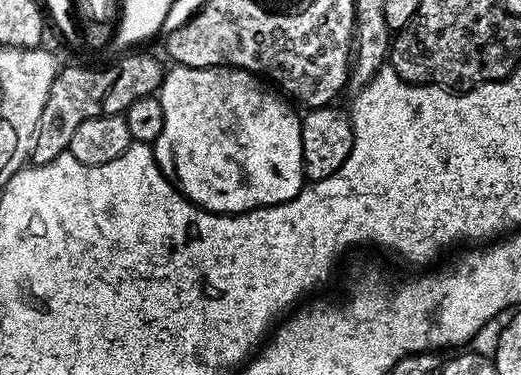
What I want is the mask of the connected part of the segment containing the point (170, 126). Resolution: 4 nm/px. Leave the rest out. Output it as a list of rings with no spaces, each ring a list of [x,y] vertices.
[[[220,66],[218,68],[180,68],[172,67],[164,75],[163,85],[158,90],[161,110],[163,111],[163,125],[161,134],[154,142],[155,161],[159,163],[159,168],[164,176],[187,197],[191,203],[206,212],[217,212],[220,214],[234,214],[236,212],[251,212],[255,208],[266,208],[268,204],[280,204],[286,200],[291,200],[305,186],[305,173],[303,170],[303,147],[301,146],[301,120],[295,112],[286,104],[278,91],[270,92],[266,88],[268,85],[256,73],[249,72],[245,68],[233,68],[230,66]]]

